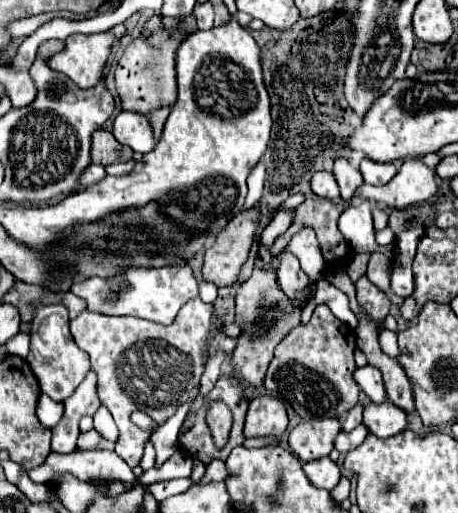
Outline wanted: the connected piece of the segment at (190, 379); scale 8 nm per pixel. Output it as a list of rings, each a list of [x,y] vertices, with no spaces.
[[[191,299],[169,327],[139,317],[109,317],[91,311],[83,311],[71,321],[71,333],[89,355],[91,367],[99,377],[99,399],[119,427],[121,435],[115,443],[115,453],[129,467],[139,465],[145,441],[151,437],[149,431],[141,431],[129,421],[131,411],[139,409],[161,425],[187,401],[189,391],[199,383],[205,369],[201,355],[211,329],[211,309],[213,305]]]

